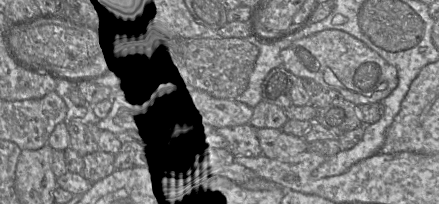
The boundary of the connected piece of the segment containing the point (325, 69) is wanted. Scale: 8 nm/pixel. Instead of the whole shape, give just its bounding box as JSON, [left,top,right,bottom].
[280,30,398,105]

